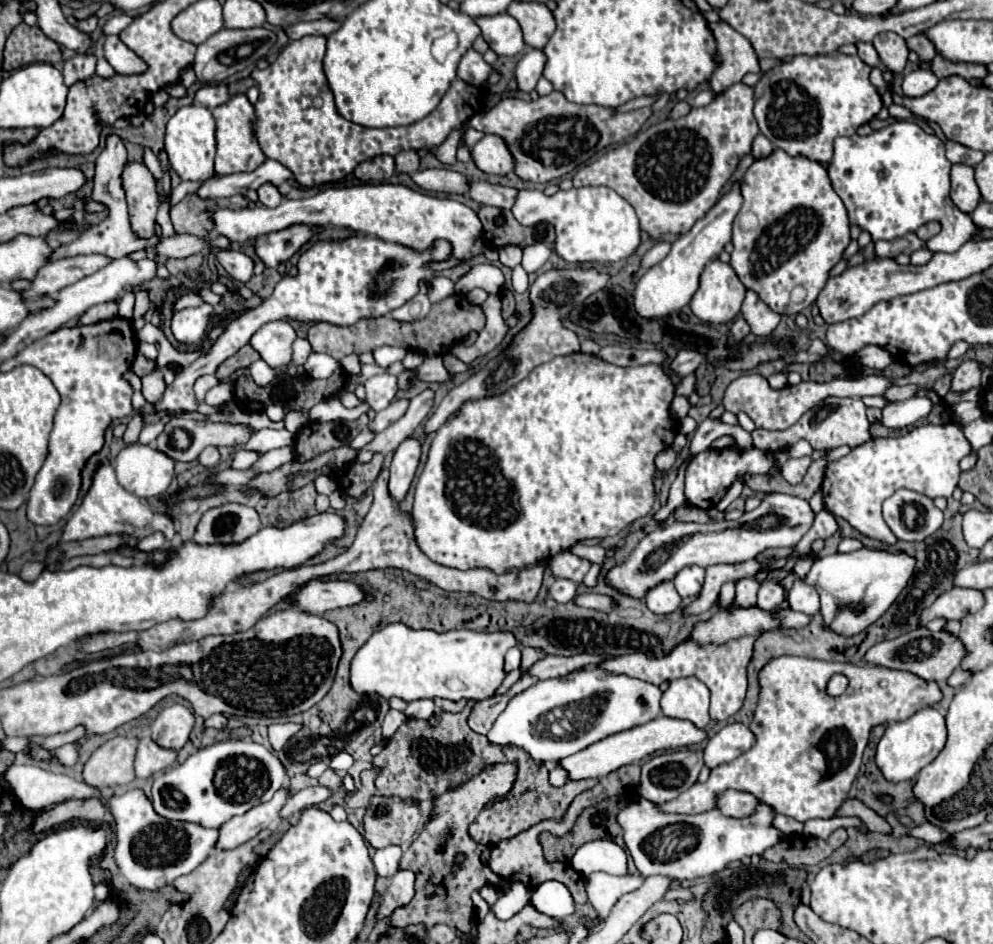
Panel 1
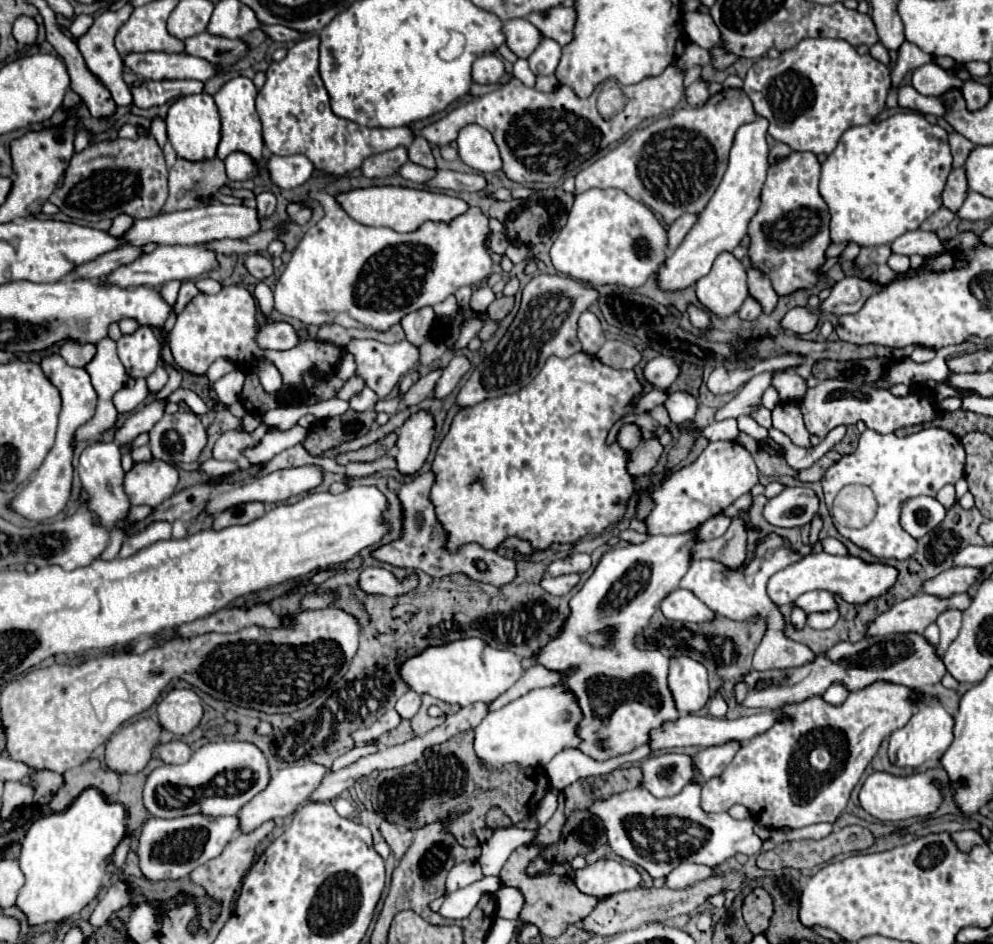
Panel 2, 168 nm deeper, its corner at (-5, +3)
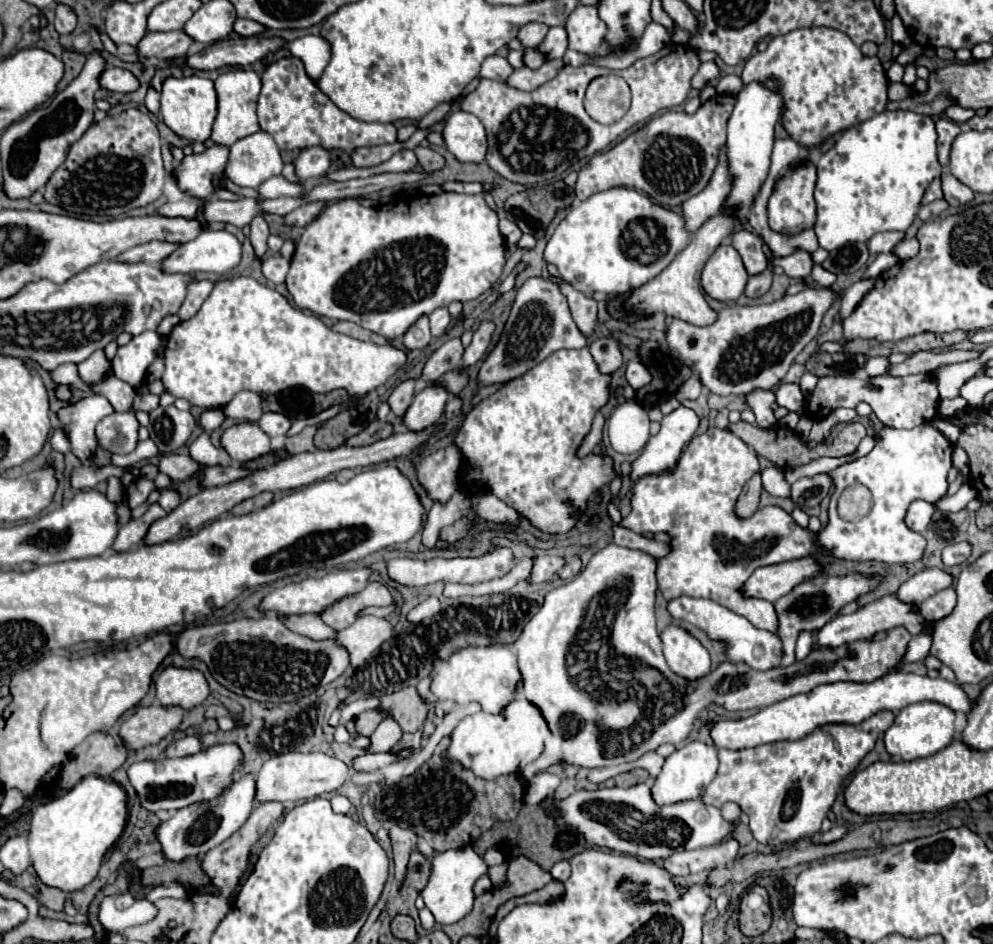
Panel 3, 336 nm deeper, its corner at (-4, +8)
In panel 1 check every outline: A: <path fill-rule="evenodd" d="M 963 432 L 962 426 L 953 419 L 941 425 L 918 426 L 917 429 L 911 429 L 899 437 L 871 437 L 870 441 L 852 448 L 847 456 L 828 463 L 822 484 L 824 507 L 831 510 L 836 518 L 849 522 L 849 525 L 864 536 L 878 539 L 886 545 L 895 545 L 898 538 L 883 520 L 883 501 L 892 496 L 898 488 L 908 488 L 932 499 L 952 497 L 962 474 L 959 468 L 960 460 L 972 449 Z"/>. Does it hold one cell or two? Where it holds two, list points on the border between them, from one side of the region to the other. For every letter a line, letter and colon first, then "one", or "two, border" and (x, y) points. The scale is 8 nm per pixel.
A: one

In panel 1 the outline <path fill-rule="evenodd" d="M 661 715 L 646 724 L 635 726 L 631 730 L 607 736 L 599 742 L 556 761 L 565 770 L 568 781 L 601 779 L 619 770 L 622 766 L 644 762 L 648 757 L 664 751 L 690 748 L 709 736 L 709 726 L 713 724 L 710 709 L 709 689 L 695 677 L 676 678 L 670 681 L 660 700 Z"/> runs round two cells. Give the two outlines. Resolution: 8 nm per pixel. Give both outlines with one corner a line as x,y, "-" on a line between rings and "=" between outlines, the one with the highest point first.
685,677
670,681
660,705
662,715
687,720
700,730
709,730
707,724
713,724
709,713
709,689
698,678
=
660,715
646,724
635,726
631,730
618,732
612,736
607,736
599,742
594,742
591,746
576,752
572,756
566,756
556,761
557,765
565,770
568,781
578,781
585,779
601,779
604,776
619,770
622,766
634,764
634,762
644,762
648,757
664,751
675,751
678,749
690,748
694,744
699,744
709,736
708,730
700,730
687,720
679,720

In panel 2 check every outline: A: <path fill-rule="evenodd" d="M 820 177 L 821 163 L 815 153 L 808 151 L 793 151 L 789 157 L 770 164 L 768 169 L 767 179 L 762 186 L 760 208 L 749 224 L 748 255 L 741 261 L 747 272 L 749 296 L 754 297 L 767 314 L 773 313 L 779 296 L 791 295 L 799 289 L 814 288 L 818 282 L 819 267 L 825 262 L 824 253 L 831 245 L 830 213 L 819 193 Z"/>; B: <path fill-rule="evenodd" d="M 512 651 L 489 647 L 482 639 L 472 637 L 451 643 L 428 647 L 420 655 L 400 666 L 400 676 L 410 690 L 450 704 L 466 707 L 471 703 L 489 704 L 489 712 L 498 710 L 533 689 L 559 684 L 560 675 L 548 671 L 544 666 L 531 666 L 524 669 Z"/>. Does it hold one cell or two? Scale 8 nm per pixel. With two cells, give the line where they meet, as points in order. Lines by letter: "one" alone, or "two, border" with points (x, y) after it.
A: two, border (748, 254), (751, 261), (768, 276), (773, 290), (778, 296)
B: two, border (525, 669), (511, 686), (489, 704)

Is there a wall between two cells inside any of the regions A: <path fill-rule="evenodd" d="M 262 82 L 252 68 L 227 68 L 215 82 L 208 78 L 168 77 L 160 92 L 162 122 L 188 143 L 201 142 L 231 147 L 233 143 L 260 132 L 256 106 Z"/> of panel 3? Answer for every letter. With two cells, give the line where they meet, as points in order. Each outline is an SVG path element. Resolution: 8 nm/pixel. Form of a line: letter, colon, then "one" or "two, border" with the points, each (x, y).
A: two, border (214, 82), (217, 110), (211, 126), (210, 141)

